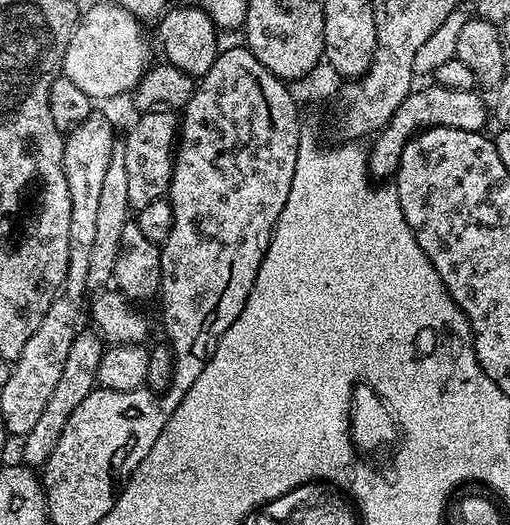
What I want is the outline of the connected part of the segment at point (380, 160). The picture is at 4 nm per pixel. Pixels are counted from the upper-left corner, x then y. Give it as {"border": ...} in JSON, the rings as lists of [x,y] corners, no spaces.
{"border":[[[431,83],[429,87],[422,89],[419,87],[408,98],[404,98],[404,102],[400,102],[399,109],[392,114],[391,120],[373,137],[374,145],[369,145],[368,148],[368,167],[375,177],[393,177],[398,171],[400,154],[406,141],[415,139],[416,134],[425,129],[459,128],[469,132],[482,132],[485,129],[488,104],[478,97],[477,91],[452,90],[435,83]]]}

